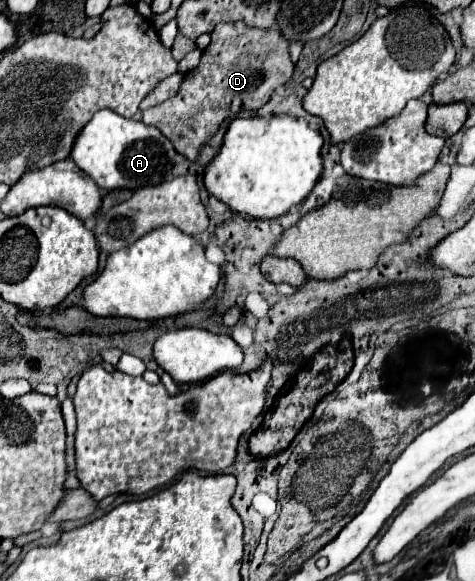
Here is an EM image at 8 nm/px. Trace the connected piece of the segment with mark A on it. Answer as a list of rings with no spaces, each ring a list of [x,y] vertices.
[[[106,109],[94,113],[92,121],[80,131],[70,159],[102,189],[134,191],[162,183],[166,179],[166,171],[170,171],[176,163],[176,149],[154,125],[146,125],[138,119],[126,119],[112,109]]]

